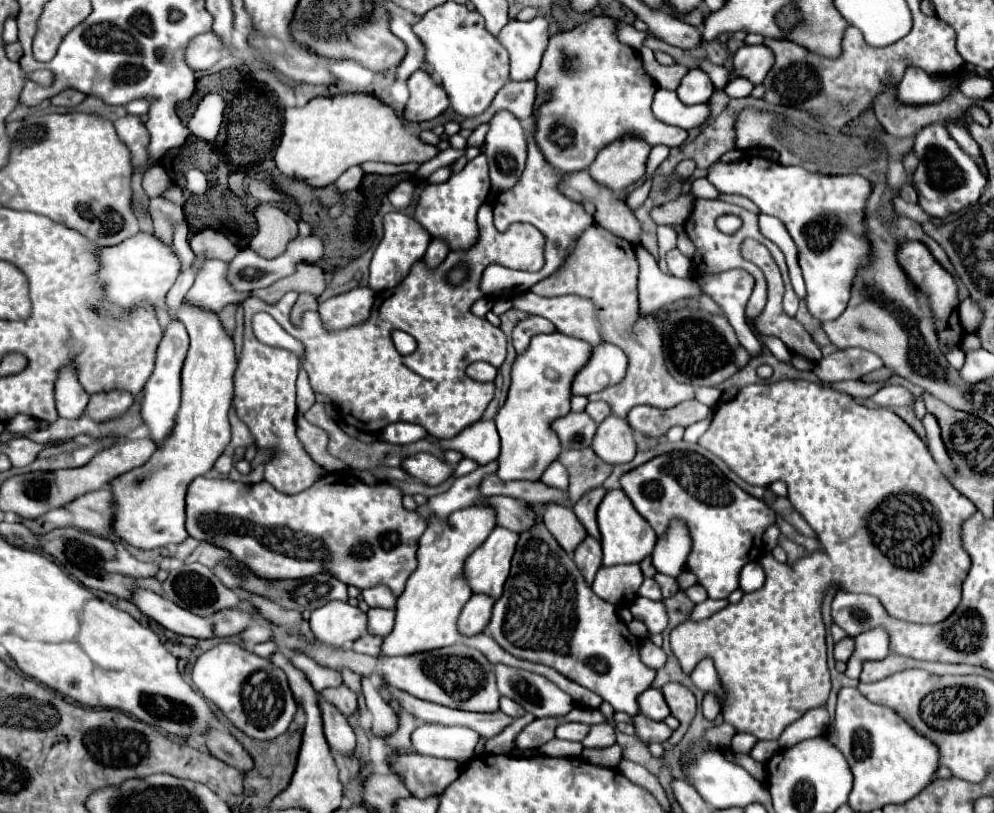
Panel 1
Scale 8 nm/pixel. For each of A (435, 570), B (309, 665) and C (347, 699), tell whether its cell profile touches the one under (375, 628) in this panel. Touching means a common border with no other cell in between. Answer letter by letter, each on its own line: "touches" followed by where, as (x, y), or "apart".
A: touches (393, 625)
B: apart
C: apart

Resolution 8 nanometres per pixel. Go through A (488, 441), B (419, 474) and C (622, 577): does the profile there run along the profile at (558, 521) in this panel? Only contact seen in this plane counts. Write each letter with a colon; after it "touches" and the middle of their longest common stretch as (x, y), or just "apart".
A: apart
B: apart
C: apart

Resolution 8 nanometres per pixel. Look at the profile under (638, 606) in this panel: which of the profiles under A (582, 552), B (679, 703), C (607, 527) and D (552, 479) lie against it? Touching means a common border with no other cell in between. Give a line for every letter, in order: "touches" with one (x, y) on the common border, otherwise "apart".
A: apart
B: apart
C: apart
D: apart

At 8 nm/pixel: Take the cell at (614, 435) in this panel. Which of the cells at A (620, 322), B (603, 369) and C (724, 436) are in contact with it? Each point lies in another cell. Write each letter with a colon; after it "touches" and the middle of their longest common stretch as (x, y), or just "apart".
A: touches (619, 416)
B: apart
C: apart

